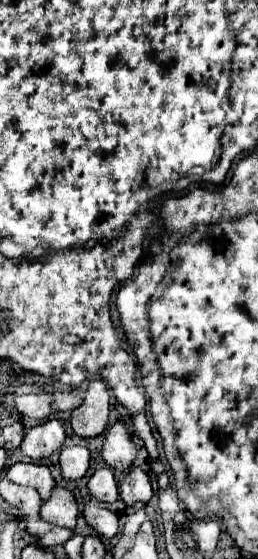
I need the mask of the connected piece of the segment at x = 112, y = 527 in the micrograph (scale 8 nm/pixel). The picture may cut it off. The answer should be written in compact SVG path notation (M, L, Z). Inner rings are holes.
M90 502L84 510L84 518L90 528L94 528L104 538L114 538L118 534L118 516L98 502Z

